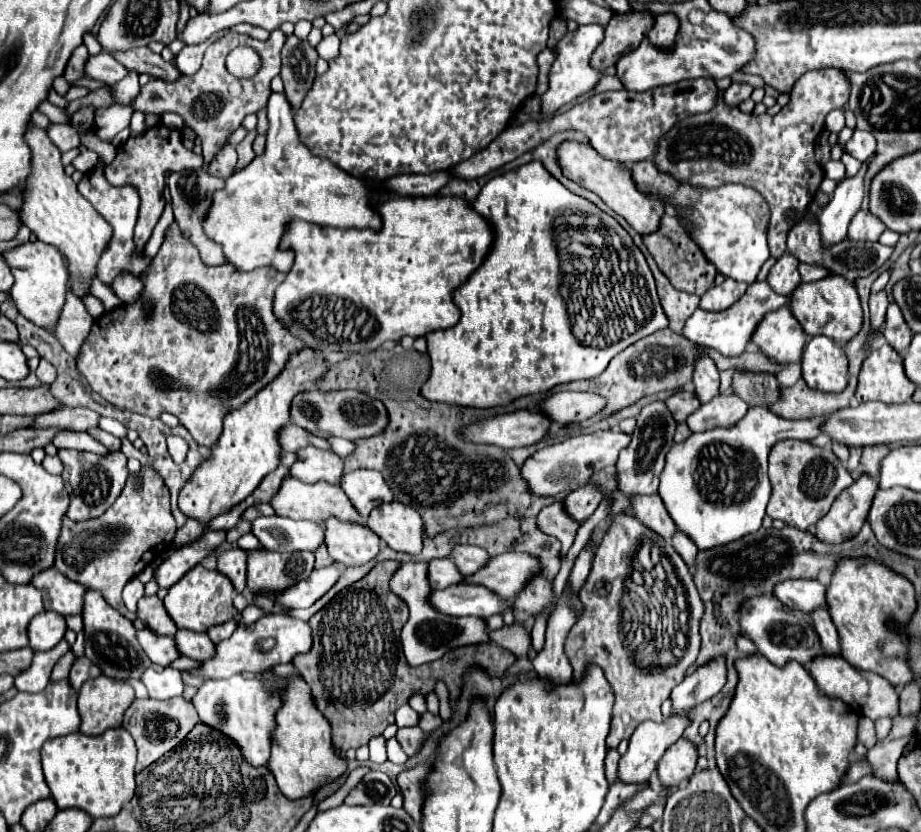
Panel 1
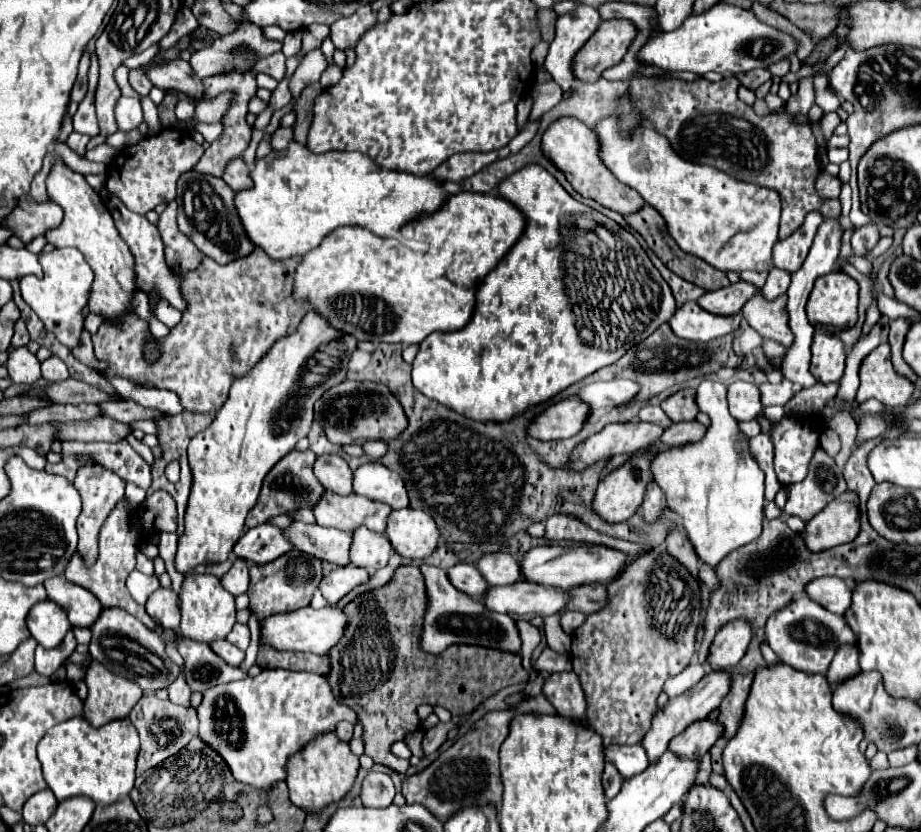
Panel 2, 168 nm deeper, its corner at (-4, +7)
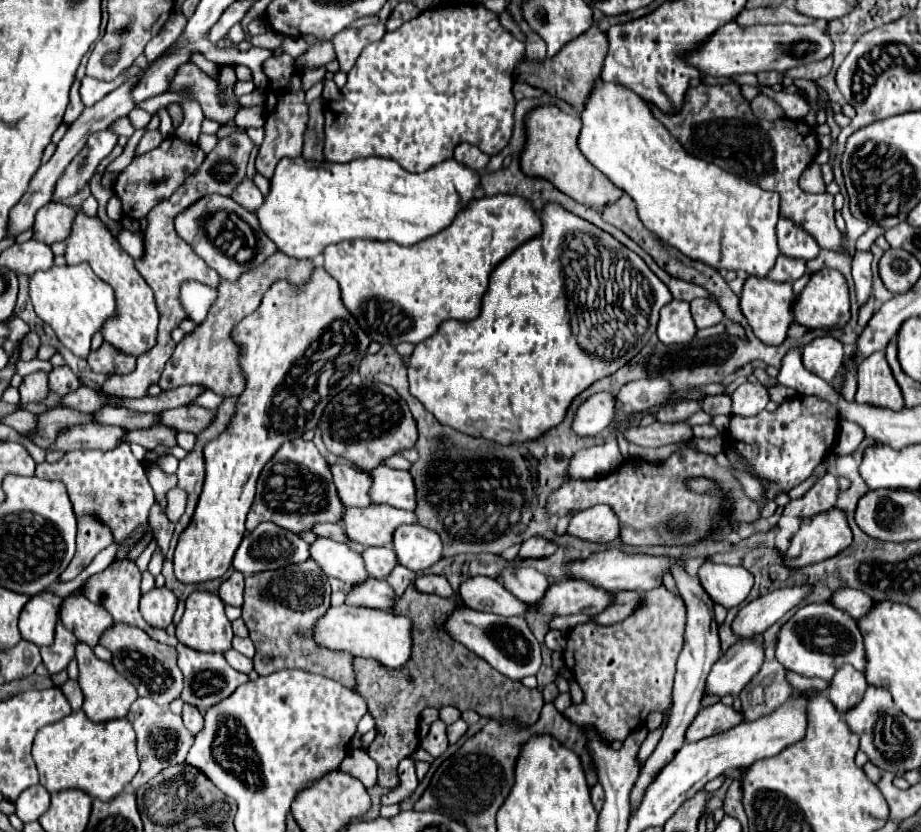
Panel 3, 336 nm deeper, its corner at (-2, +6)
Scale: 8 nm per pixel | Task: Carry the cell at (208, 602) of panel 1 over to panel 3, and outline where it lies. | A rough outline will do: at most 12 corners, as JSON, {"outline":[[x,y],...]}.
{"outline":[[191,592],[177,640],[201,652],[231,648],[223,600]]}

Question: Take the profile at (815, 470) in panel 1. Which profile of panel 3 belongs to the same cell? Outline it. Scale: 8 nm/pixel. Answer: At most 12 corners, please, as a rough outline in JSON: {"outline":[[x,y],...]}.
{"outline":[[827,472],[783,514],[807,518],[835,506],[835,474]]}

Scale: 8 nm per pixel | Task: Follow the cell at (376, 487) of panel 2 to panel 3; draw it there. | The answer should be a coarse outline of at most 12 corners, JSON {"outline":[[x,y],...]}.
{"outline":[[387,466],[371,470],[369,498],[415,508],[413,478]]}

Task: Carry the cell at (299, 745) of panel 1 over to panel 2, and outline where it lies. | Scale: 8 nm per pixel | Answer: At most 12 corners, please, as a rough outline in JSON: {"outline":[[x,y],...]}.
{"outline":[[335,733],[287,765],[291,803],[319,813],[353,787],[359,759]]}

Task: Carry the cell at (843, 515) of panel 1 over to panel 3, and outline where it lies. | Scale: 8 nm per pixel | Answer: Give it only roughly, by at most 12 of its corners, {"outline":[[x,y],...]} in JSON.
{"outline":[[841,508],[805,518],[785,552],[791,568],[843,552],[853,540]]}

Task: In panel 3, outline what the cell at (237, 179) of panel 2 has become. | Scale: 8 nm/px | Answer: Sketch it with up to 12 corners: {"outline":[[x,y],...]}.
{"outline":[[245,178],[231,194],[249,212],[261,206],[263,194]]}

